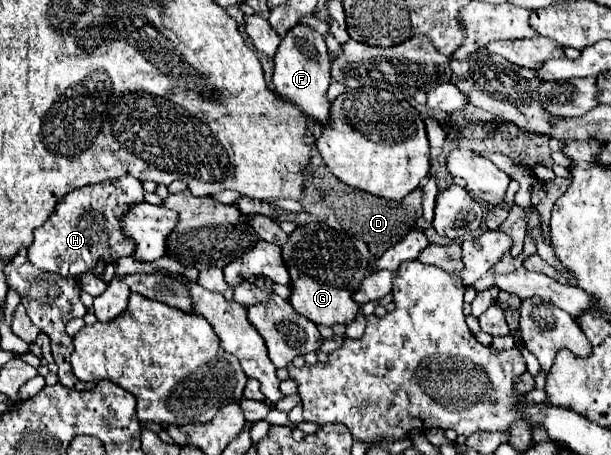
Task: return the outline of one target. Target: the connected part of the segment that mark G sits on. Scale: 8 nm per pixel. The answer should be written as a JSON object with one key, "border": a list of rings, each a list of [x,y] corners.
{"border":[[[320,222],[298,226],[288,236],[288,242],[282,244],[282,260],[292,280],[292,296],[288,298],[292,308],[314,324],[334,326],[352,322],[358,312],[352,294],[368,272],[368,256],[368,246],[354,236],[340,234]]]}

